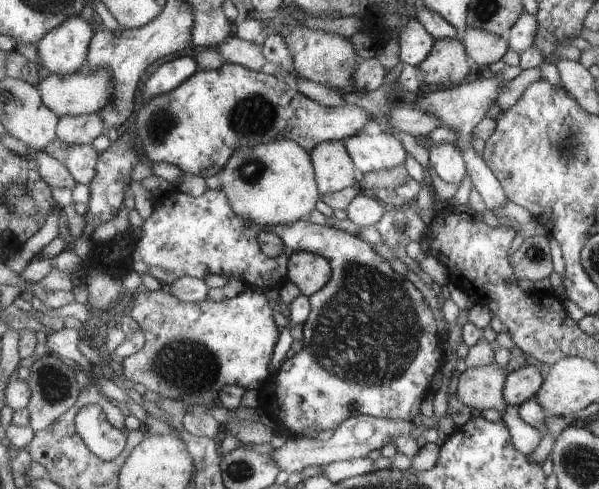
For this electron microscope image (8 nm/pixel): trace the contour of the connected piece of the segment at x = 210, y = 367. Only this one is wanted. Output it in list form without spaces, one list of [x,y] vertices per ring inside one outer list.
[[[163,286],[154,291],[141,287],[133,300],[130,314],[143,330],[146,343],[136,354],[123,359],[123,376],[143,385],[159,398],[181,401],[190,406],[213,404],[223,386],[258,390],[272,377],[269,364],[281,329],[275,322],[275,310],[271,308],[271,302],[263,290],[248,287],[243,294],[234,298],[187,303],[173,296],[168,287]]]

